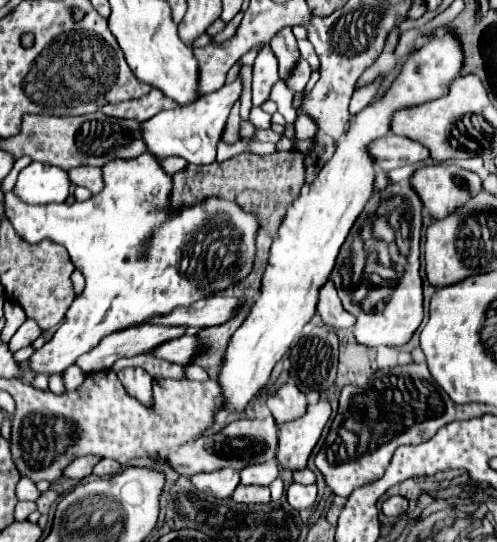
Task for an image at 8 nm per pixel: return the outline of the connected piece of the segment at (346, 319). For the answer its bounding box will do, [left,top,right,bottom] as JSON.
[316,278,354,328]

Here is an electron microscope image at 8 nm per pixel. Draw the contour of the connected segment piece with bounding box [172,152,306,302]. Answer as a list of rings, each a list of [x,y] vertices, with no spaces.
[[[244,152],[226,162],[214,162],[208,166],[188,164],[184,170],[176,172],[174,190],[172,190],[174,208],[196,204],[202,198],[216,194],[220,198],[232,198],[240,202],[244,210],[254,210],[254,214],[258,214],[260,218],[260,232],[256,238],[256,246],[258,246],[256,270],[252,270],[252,274],[244,282],[240,282],[238,286],[232,286],[232,290],[224,290],[224,294],[232,294],[236,298],[248,298],[248,302],[254,302],[260,296],[260,282],[262,282],[262,274],[268,264],[270,244],[274,236],[278,234],[286,208],[296,200],[304,182],[306,182],[306,170],[304,170],[304,156],[300,152],[276,152],[270,156],[258,156],[258,154]]]

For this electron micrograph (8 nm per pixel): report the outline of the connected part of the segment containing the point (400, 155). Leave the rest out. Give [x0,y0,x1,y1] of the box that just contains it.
[368,132,430,172]

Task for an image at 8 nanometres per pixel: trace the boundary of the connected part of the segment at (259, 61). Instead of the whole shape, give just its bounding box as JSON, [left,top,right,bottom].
[252,44,278,106]

